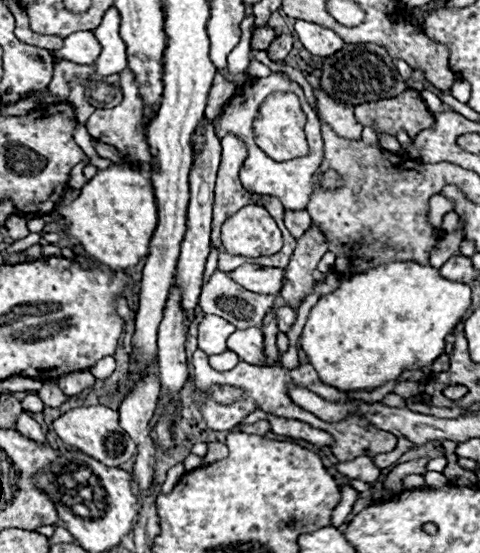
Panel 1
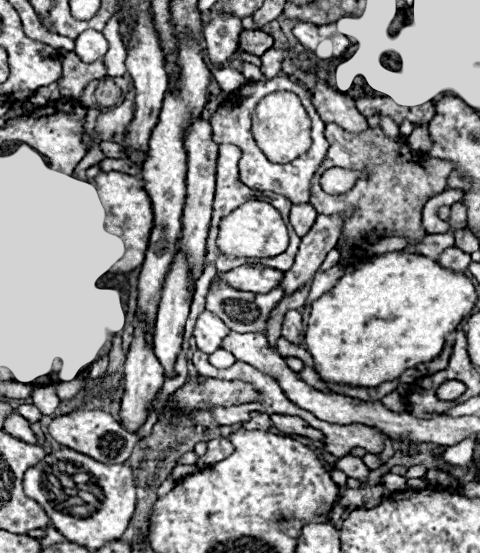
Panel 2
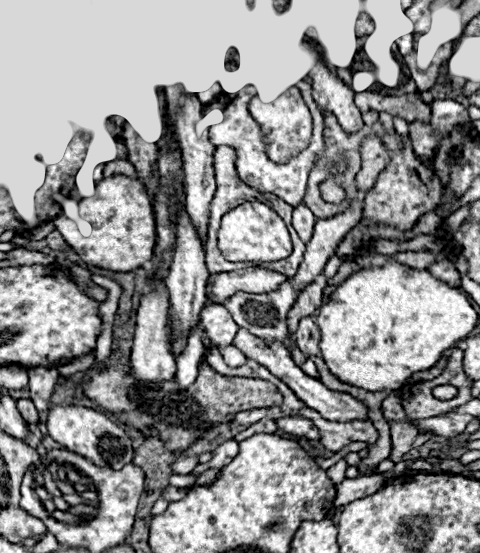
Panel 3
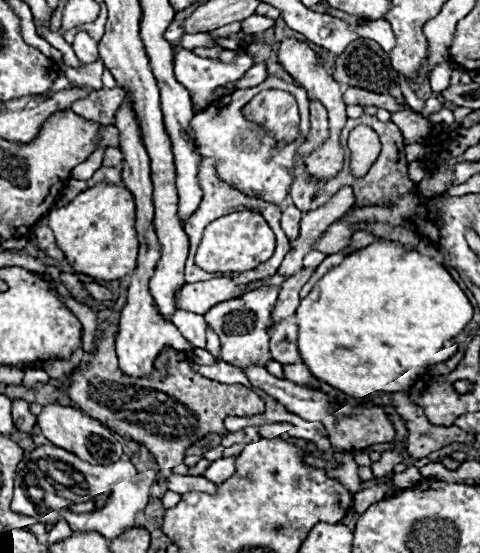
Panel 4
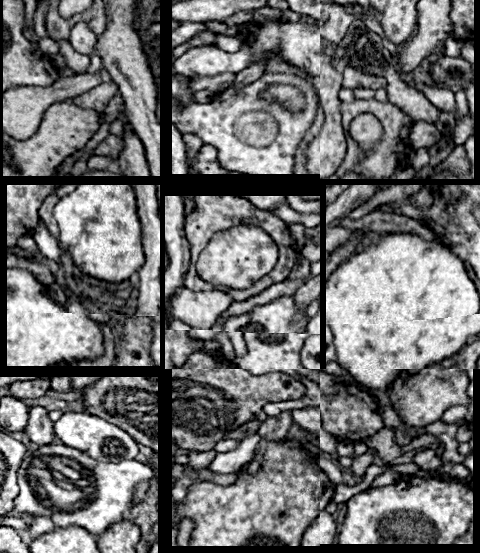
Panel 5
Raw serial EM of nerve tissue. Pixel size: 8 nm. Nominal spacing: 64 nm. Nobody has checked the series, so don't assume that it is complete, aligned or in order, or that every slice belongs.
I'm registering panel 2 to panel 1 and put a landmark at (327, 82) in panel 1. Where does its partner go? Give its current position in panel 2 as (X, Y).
(330, 84)

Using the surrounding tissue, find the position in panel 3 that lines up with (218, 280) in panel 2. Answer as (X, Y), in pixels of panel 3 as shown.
(228, 279)

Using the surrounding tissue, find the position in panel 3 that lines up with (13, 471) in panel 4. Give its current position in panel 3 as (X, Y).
(18, 472)

